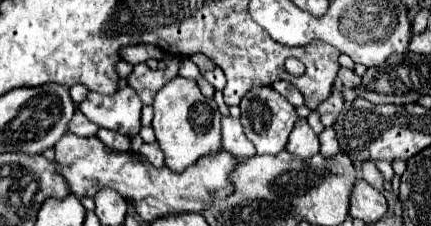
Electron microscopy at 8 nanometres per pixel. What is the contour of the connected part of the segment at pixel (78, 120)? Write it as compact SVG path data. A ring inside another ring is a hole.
M75 110L75 116L69 122L69 132L77 134L77 136L95 136L97 130L99 128L95 124L89 124L89 120L85 120L85 116L79 110Z

